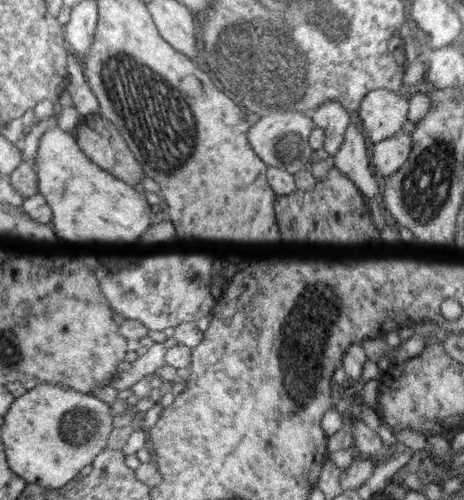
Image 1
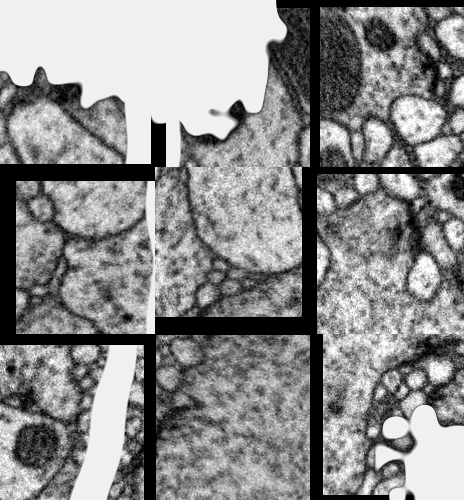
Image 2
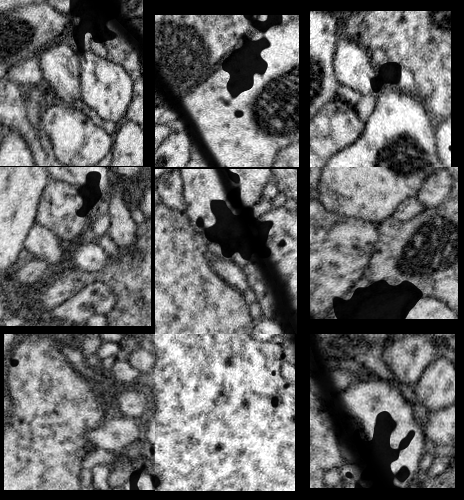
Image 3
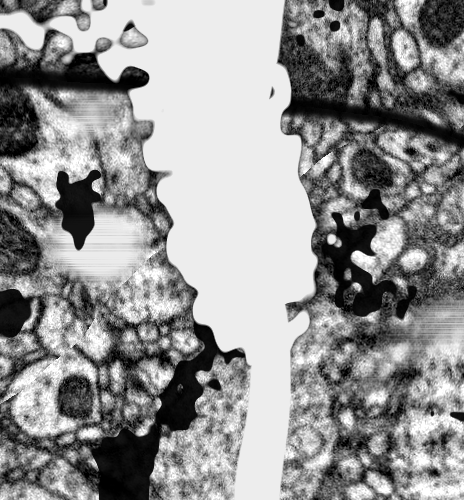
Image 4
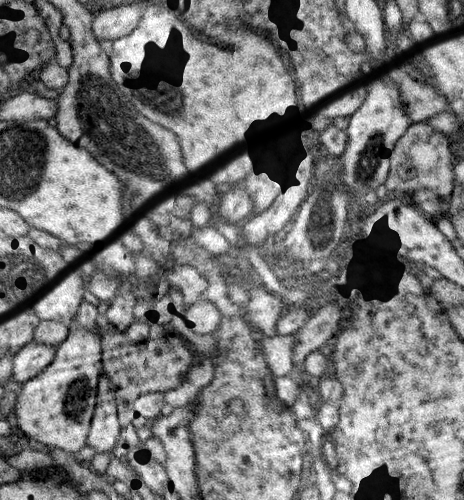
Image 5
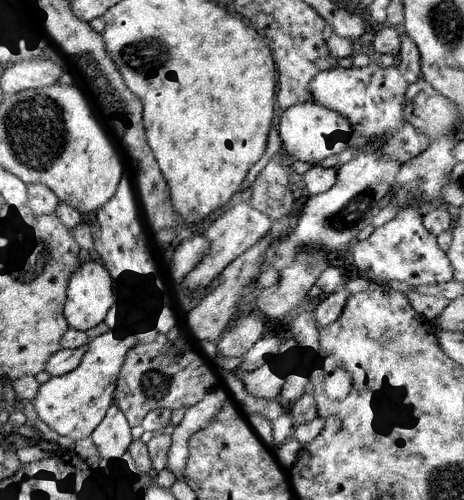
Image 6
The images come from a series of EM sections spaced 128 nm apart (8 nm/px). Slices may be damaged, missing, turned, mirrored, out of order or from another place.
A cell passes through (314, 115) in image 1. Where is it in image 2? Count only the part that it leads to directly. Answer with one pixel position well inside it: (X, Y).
(378, 139)

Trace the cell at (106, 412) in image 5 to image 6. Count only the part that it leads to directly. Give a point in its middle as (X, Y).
(112, 437)

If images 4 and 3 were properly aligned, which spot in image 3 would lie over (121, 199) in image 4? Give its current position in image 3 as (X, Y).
(290, 213)

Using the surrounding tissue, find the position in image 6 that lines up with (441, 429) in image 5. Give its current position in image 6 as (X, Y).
(432, 441)

